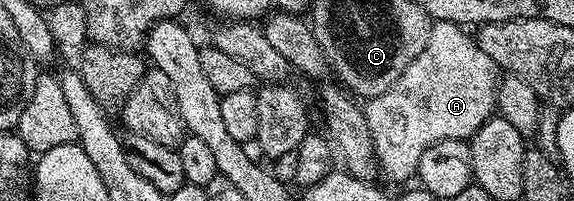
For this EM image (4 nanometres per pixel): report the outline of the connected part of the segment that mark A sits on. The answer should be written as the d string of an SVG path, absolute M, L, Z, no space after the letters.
M435 22L428 33L428 41L424 49L400 73L400 77L384 93L380 93L375 99L365 104L368 133L374 146L374 155L378 159L378 169L383 176L402 183L405 179L413 180L418 174L420 157L424 149L428 149L434 143L445 139L472 138L496 111L494 94L498 92L499 68L494 66L492 57L480 49L477 38L470 35L469 30L463 29L457 23Z

